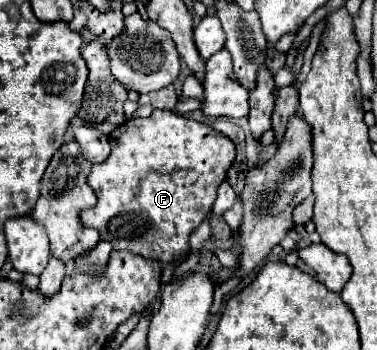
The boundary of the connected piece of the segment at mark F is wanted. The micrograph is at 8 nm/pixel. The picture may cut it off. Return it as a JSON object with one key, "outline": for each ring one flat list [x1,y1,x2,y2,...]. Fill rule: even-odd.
{"outline":[[154,110,148,118,128,120,110,132,110,138,114,138,110,142,112,154,104,162,94,164,88,176,88,184,96,192,98,204,80,214,82,224,96,228,100,236,114,246,114,250,130,250,146,258,156,258,160,264,184,260,190,234,212,210,216,188,226,180,226,172,236,158,232,140,216,132,212,126,170,110]]}

